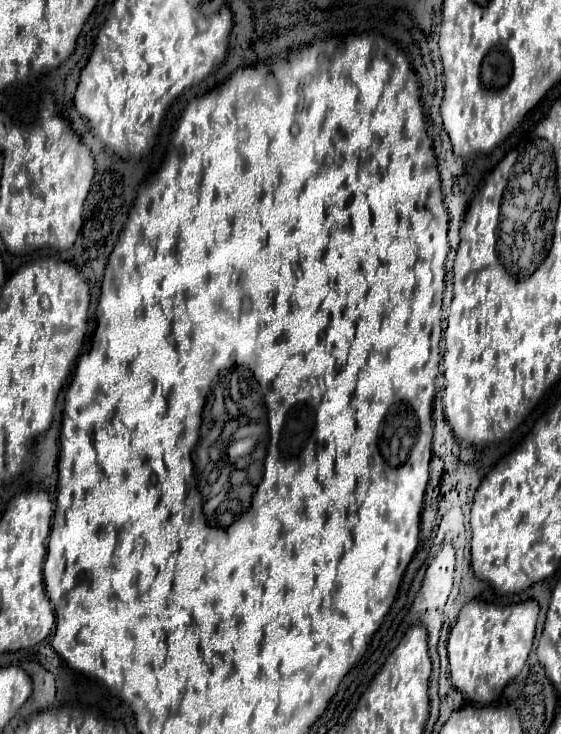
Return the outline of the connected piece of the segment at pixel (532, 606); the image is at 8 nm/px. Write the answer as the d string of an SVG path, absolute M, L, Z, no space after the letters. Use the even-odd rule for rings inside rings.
M481 596L460 610L458 622L448 640L450 682L468 702L478 706L494 704L504 686L522 672L534 642L538 610L540 606L535 599L503 606L484 601Z

